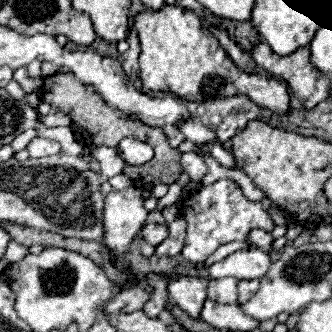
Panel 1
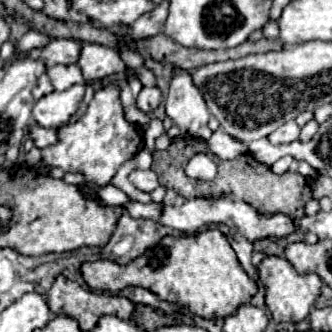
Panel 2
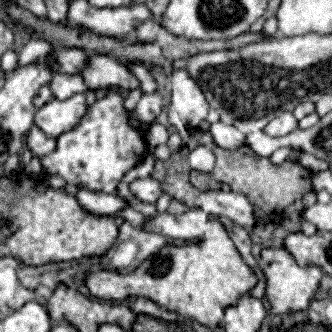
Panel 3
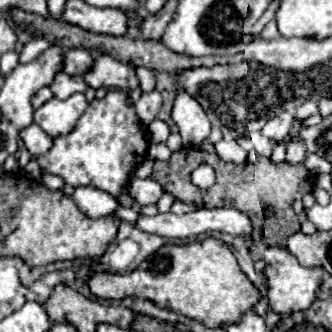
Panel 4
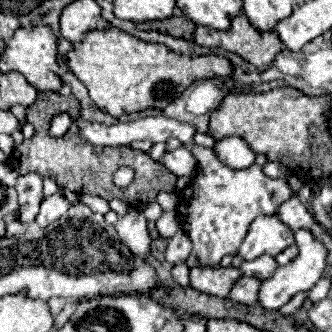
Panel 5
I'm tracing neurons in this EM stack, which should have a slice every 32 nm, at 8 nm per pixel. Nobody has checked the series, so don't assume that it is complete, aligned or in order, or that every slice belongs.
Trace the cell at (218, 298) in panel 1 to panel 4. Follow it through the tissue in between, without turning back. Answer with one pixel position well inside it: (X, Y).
(65, 85)

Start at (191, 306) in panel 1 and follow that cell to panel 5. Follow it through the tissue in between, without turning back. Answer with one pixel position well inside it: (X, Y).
(218, 280)

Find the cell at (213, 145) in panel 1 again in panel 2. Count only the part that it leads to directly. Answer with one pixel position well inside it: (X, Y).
(113, 197)

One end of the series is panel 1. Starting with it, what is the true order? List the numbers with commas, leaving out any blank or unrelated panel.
1, 2, 3, 4, 5

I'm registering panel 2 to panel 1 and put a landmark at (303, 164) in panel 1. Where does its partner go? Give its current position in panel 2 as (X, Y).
(41, 223)

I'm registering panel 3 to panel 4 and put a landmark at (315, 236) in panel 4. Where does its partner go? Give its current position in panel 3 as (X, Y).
(315, 235)

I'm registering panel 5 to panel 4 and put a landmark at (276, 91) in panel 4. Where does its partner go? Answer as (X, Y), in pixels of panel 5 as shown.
(49, 247)

